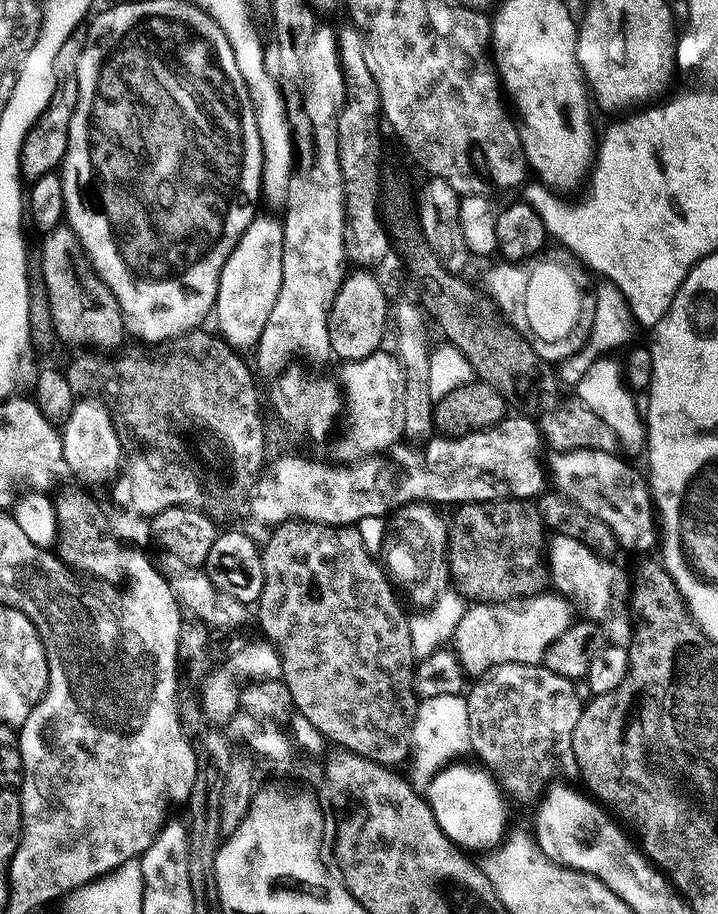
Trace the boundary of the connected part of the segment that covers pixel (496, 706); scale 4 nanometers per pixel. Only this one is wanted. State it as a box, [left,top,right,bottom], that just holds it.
[465,663,579,796]

